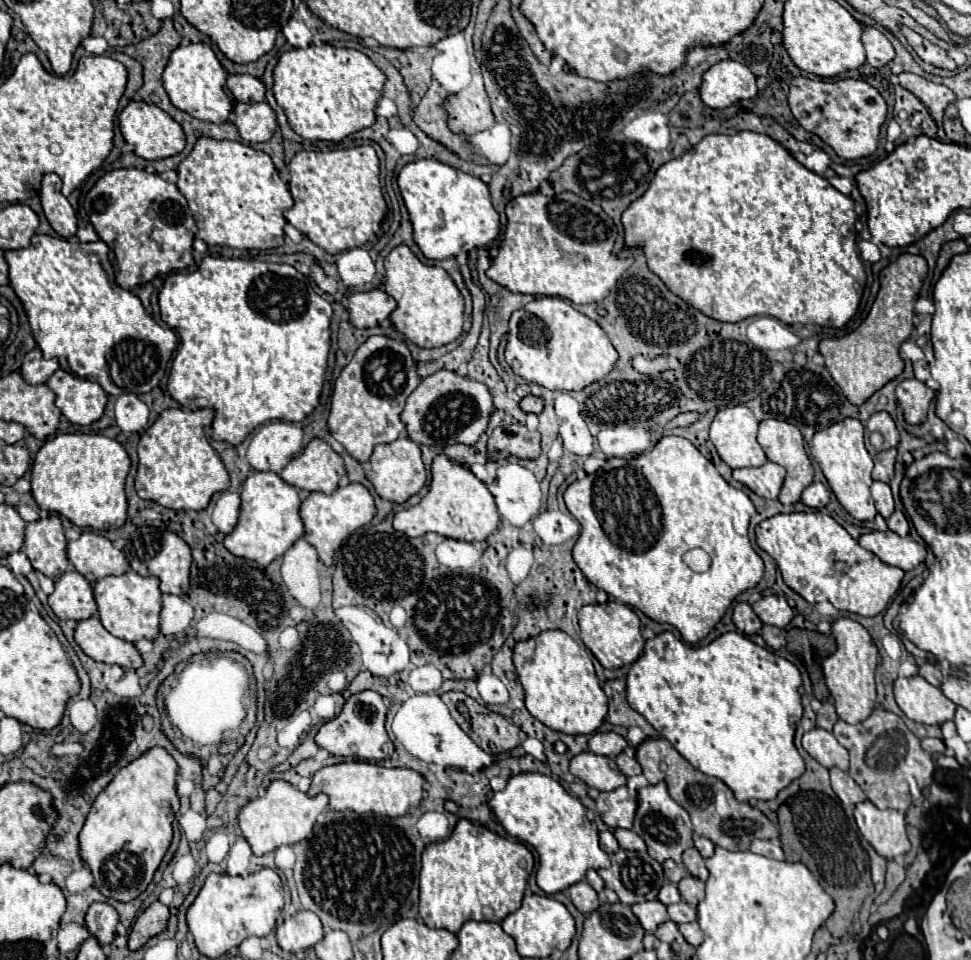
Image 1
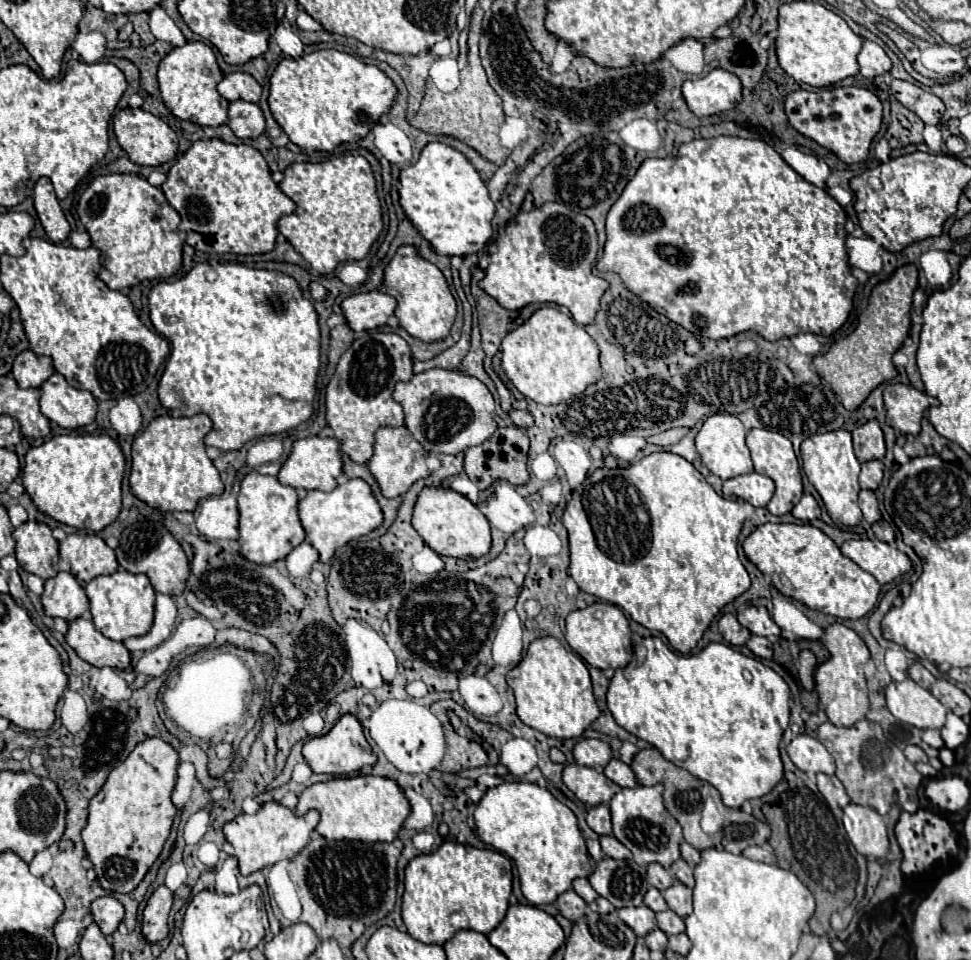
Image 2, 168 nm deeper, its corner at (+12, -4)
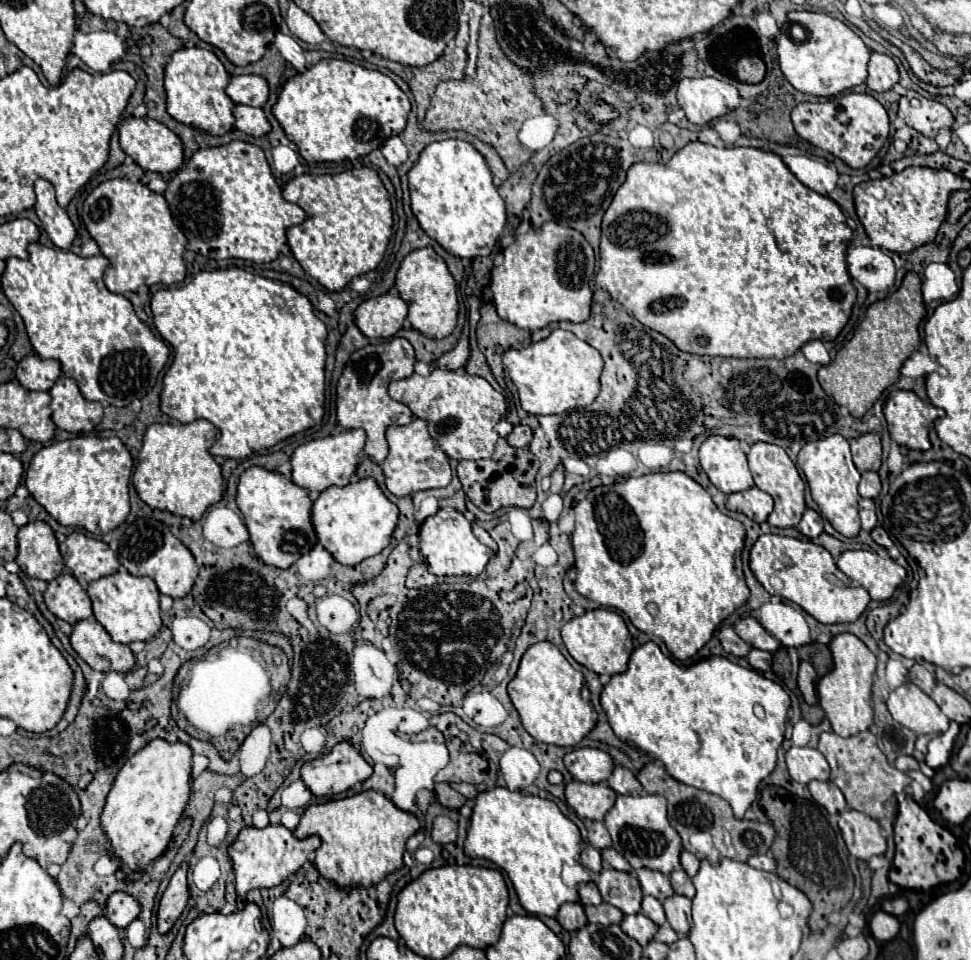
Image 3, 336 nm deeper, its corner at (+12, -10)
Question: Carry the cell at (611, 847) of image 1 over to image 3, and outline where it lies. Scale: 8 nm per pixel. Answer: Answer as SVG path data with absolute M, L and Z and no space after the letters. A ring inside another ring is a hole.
M587 846L583 852L581 852L581 864L585 868L589 868L591 872L599 874L601 872L601 852L593 846Z

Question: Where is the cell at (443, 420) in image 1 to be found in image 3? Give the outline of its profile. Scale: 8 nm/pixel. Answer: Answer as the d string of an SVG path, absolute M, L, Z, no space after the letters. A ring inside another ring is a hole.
M433 368L429 376L411 374L409 378L389 384L389 396L411 408L417 418L429 420L431 436L441 444L445 454L455 460L481 460L493 454L499 438L495 424L503 418L507 404L485 378L469 376L465 370Z

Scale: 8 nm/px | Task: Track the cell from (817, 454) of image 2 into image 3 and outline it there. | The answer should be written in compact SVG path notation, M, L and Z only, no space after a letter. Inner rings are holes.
M833 434L823 440L809 442L801 448L801 452L797 456L797 466L803 470L803 474L809 482L809 488L811 488L811 496L817 502L821 514L831 522L831 526L839 534L843 534L847 538L855 538L861 530L861 520L859 520L859 512L857 512L857 502L859 502L857 484L859 484L861 474L853 466L849 442L841 434Z

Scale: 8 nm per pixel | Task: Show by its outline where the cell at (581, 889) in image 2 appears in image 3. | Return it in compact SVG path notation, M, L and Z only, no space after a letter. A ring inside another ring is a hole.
M587 882L579 886L579 896L581 896L581 904L601 904L601 894L595 886L595 882Z

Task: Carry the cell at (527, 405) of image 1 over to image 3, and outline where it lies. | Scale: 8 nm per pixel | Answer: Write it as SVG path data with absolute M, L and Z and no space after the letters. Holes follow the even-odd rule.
M517 424L513 428L513 432L507 436L507 442L513 448L527 448L529 442L531 442L531 438L533 438L533 430L527 424Z

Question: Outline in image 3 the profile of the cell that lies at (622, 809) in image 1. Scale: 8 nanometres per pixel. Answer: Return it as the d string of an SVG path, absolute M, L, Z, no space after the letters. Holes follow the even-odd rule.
M585 820L585 826L587 826L587 832L589 832L589 844L597 850L605 850L605 848L611 848L611 836L605 828L605 824L601 820Z

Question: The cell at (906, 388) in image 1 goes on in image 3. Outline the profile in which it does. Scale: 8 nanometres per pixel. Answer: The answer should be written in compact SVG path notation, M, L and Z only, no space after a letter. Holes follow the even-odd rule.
M895 390L889 394L885 406L883 406L883 414L887 418L887 428L891 434L891 440L897 442L899 446L905 446L909 450L929 450L931 442L929 442L929 426L937 420L943 418L945 412L937 406L933 406L931 402L923 402L915 392L911 390Z

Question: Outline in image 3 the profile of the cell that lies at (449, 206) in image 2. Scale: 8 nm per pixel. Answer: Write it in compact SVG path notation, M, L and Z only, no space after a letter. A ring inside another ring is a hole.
M467 140L429 144L409 170L411 208L427 236L459 258L489 256L505 228L505 202L493 184L493 174L481 152Z

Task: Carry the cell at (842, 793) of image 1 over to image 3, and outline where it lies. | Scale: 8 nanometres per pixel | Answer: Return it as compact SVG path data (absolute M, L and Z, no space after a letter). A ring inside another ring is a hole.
M811 780L809 790L811 790L813 800L825 808L829 814L840 814L847 808L843 793L831 781Z

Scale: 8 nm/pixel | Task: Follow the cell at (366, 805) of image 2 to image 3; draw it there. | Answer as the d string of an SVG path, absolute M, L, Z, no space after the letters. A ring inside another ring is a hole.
M367 790L343 800L309 806L293 834L299 840L307 836L321 838L321 848L315 852L313 864L325 880L337 880L345 888L369 888L403 868L405 842L417 830L419 822L413 814L399 810L385 794Z

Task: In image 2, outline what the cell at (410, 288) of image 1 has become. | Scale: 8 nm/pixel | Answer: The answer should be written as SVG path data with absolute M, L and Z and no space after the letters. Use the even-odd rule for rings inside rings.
M413 246L397 248L395 256L385 268L383 286L385 286L385 292L397 300L395 316L403 330L407 330L413 338L423 340L423 342L437 342L437 340L447 338L457 314L455 298L441 270L435 264L423 260Z

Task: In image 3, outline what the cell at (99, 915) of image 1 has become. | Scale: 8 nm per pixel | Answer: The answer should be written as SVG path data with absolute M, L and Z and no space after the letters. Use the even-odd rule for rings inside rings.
M115 892L107 898L107 910L105 916L113 920L119 928L127 928L141 912L141 904L127 892Z

